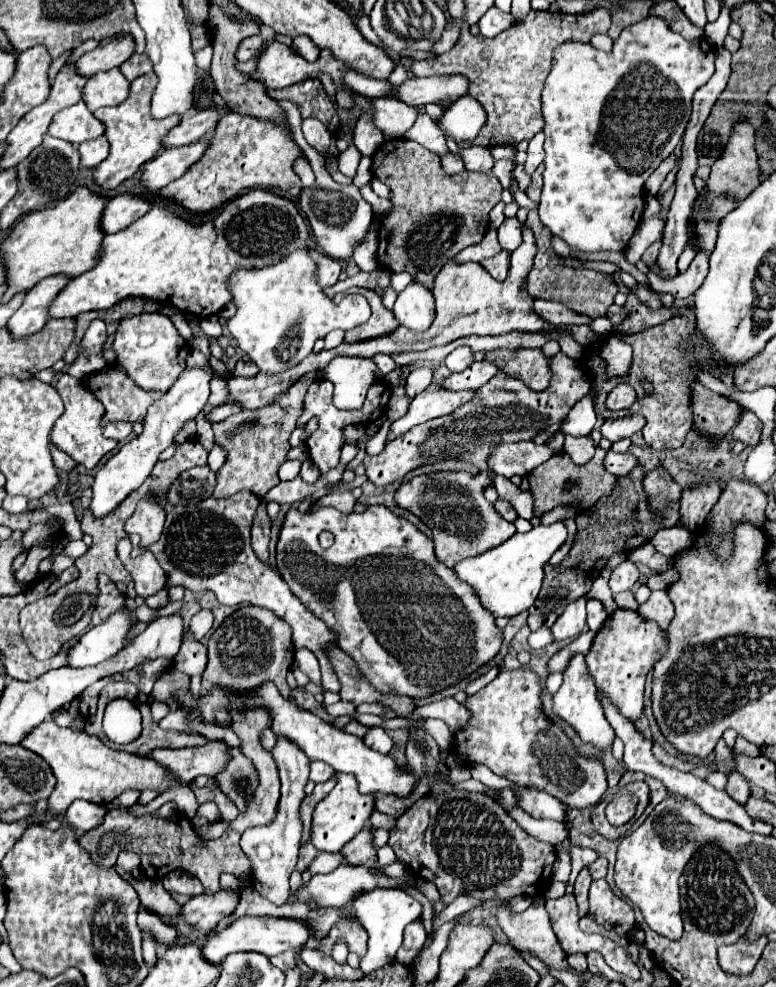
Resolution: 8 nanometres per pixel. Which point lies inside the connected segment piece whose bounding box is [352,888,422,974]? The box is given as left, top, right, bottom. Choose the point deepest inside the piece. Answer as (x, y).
(384, 913)

